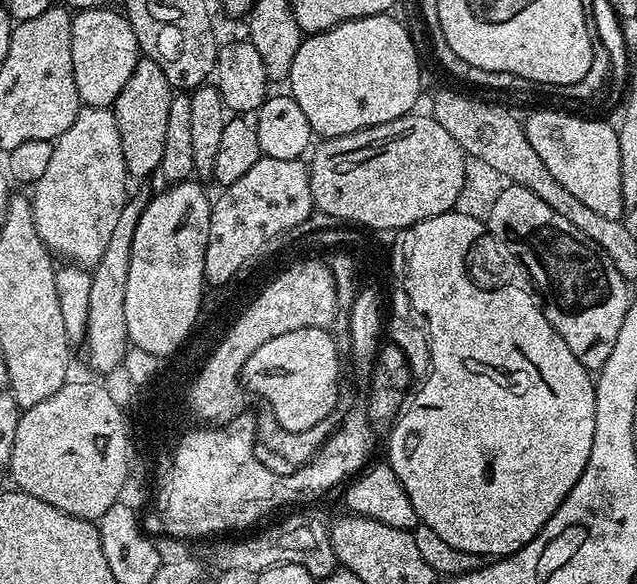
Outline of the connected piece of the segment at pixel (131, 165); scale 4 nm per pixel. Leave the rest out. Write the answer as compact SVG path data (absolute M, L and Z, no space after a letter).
M142 56L130 72L130 80L118 92L114 113L118 124L118 136L122 140L122 156L133 179L155 175L162 164L162 151L166 145L166 120L170 120L170 104L174 97L172 86L166 80L166 72L147 56Z

